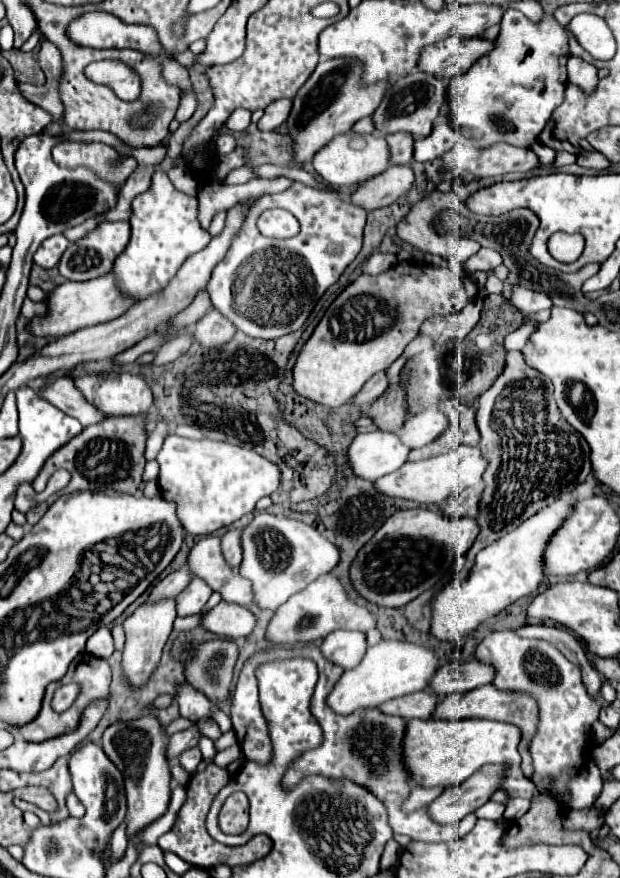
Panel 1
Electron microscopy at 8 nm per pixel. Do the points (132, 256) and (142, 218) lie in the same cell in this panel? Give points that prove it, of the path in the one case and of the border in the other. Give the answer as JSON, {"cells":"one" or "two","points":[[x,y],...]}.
{"cells":"one","points":[[143,238]]}

